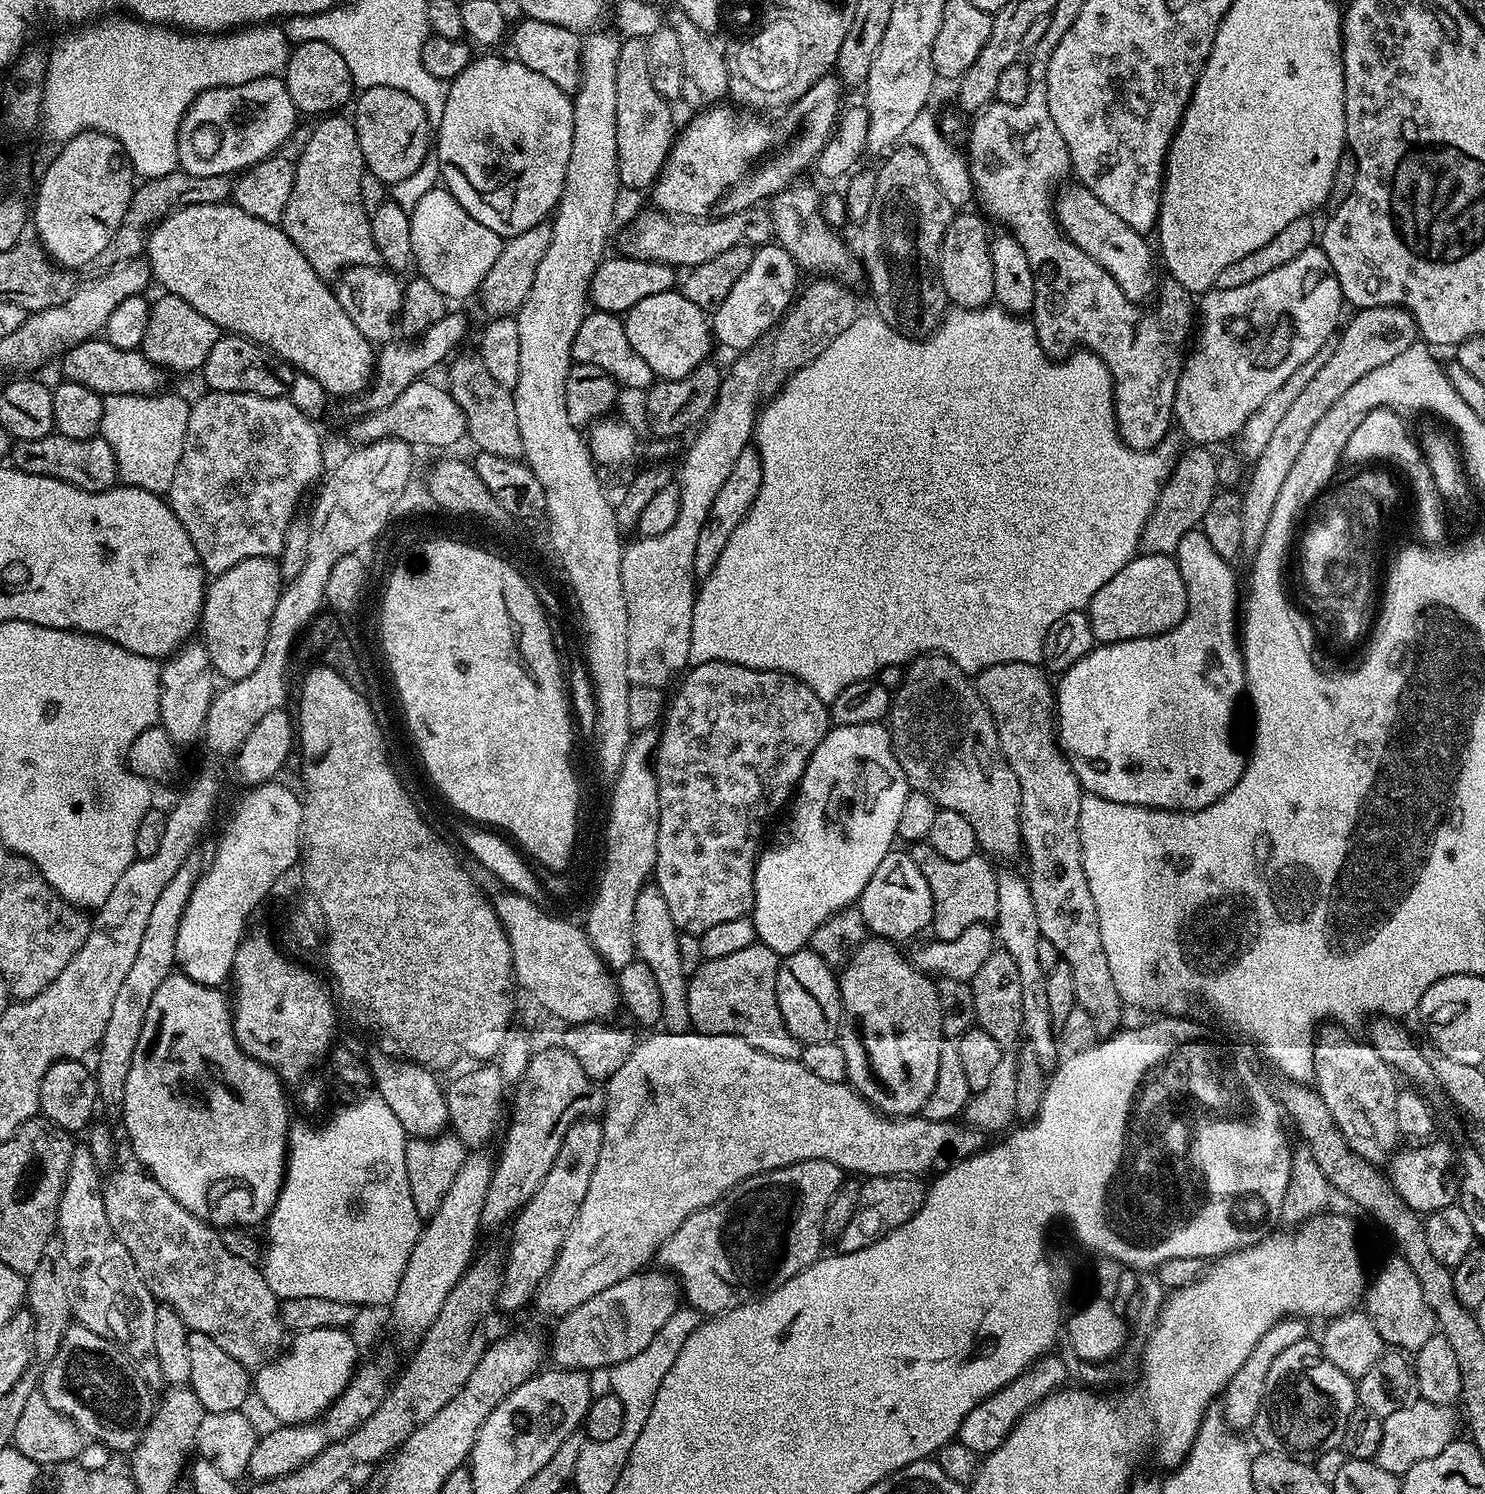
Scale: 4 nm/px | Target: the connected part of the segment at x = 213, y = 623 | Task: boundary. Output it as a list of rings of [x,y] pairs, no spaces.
[[[259,556],[246,558],[238,562],[238,566],[230,566],[230,570],[219,573],[216,580],[207,585],[204,593],[204,607],[200,614],[199,627],[204,628],[202,643],[208,649],[208,657],[217,677],[225,676],[228,680],[244,682],[255,677],[258,662],[264,657],[266,634],[270,630],[270,616],[274,614],[274,606],[278,606],[278,598],[282,591],[280,565],[275,559]]]

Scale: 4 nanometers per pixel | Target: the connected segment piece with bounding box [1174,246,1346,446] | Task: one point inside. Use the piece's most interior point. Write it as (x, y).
(1252, 337)

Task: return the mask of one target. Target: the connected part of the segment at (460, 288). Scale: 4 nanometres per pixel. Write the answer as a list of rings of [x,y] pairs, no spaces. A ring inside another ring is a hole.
[[[437,186],[430,189],[410,210],[410,246],[414,268],[438,294],[449,301],[475,297],[480,291],[490,266],[498,262],[498,254],[504,249],[504,240],[494,230],[482,226],[455,198],[448,189]]]

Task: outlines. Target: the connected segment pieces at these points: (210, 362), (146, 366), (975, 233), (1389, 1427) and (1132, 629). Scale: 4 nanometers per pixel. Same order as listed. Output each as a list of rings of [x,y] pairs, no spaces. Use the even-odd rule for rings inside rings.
[[[224,334],[214,344],[214,350],[210,350],[202,375],[208,383],[207,387],[214,392],[241,392],[278,398],[287,397],[291,393],[294,369],[292,365],[281,362],[253,340],[235,334]]]
[[[93,338],[83,340],[63,353],[59,361],[64,380],[78,382],[90,390],[94,390],[99,396],[110,395],[148,395],[159,393],[161,369],[152,364],[143,351],[134,348],[119,348],[109,342],[107,338]]]
[[[957,211],[950,226],[946,226],[938,257],[938,275],[948,295],[949,305],[957,308],[986,308],[994,300],[994,266],[990,262],[988,249],[990,231],[984,225],[985,217],[975,216],[970,211]]]
[[[1419,1398],[1402,1406],[1402,1410],[1394,1410],[1394,1414],[1383,1417],[1382,1442],[1378,1442],[1378,1450],[1374,1457],[1382,1470],[1390,1470],[1395,1476],[1403,1477],[1414,1462],[1423,1462],[1426,1458],[1434,1458],[1441,1450],[1446,1450],[1452,1441],[1457,1439],[1462,1416],[1455,1407],[1447,1404],[1431,1404]]]
[[[1137,554],[1130,563],[1122,566],[1122,570],[1118,570],[1118,574],[1114,574],[1114,578],[1110,578],[1110,582],[1102,586],[1102,590],[1098,590],[1098,594],[1094,594],[1094,598],[1090,598],[1086,615],[1092,627],[1093,641],[1117,644],[1123,640],[1161,636],[1162,633],[1179,626],[1187,609],[1186,586],[1182,582],[1182,574],[1175,559],[1171,555]]]

